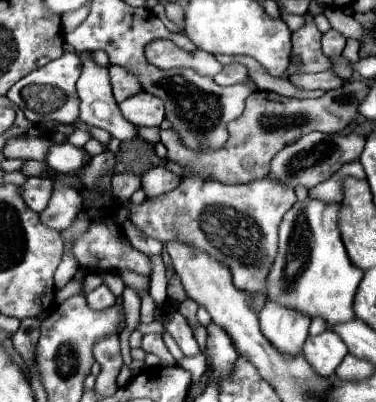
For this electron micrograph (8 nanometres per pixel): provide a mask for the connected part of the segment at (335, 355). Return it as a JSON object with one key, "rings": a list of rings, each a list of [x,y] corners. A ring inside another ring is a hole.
{"rings":[[[324,331],[316,337],[308,337],[304,345],[304,357],[308,359],[310,367],[322,377],[334,375],[346,353],[348,349],[344,341],[334,331]]]}

